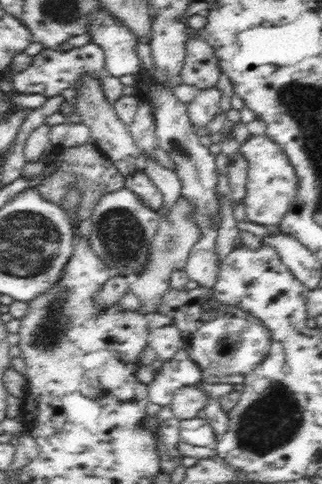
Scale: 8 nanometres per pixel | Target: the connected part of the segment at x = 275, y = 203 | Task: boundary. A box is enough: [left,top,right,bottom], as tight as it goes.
[239,134,299,225]

